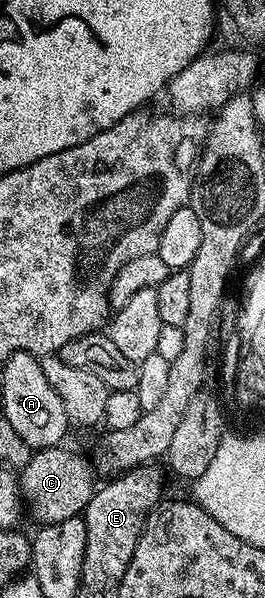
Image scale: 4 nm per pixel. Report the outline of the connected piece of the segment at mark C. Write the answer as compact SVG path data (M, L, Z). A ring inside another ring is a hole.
M66 447L31 451L28 466L24 466L17 473L25 507L29 515L31 512L38 519L39 525L64 522L64 518L82 516L96 491L93 466L80 453Z

